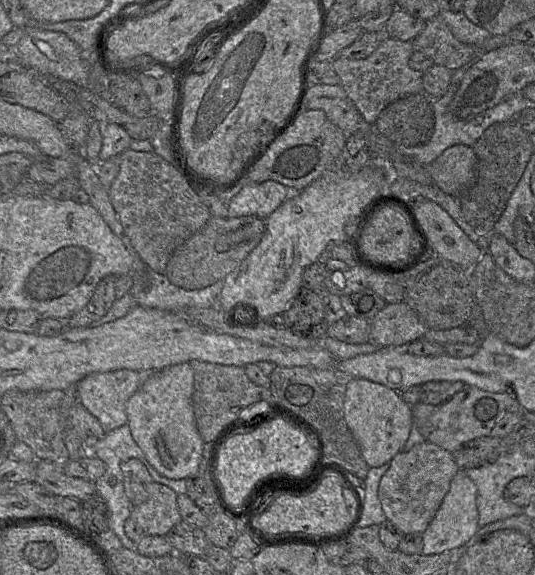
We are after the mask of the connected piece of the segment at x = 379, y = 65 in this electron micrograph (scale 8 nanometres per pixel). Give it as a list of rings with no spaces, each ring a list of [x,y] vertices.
[[[389,37],[364,59],[339,56],[332,61],[332,67],[339,76],[348,99],[368,124],[374,125],[380,112],[393,101],[410,94],[424,94],[423,73],[408,65],[413,52],[411,41],[404,42]]]

